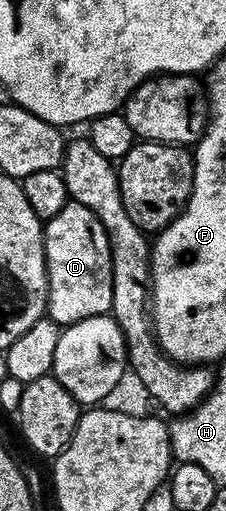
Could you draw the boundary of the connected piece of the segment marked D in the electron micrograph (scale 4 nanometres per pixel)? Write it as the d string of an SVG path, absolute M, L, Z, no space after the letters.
M70 202L55 218L44 221L43 231L49 279L47 315L62 326L106 315L111 306L111 250L97 215L87 206Z

